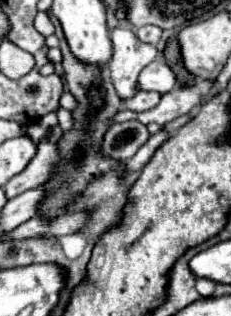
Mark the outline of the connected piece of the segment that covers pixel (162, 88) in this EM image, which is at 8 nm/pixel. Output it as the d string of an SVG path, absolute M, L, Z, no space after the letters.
M164 59L152 61L138 77L138 85L142 91L158 91L158 93L168 93L174 89L176 75L172 73L170 65Z

